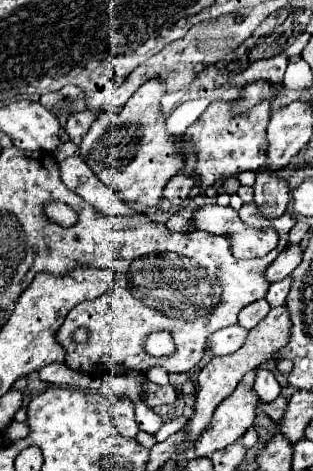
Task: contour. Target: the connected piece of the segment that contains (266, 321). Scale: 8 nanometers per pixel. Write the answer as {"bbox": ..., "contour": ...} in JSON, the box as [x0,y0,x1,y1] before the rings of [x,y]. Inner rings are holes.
{"bbox":[176,307,290,455],"contour":[[[274,307],[270,309],[270,313],[254,327],[250,329],[248,333],[248,339],[244,343],[244,347],[240,347],[240,351],[232,353],[232,355],[226,355],[226,357],[212,357],[208,361],[208,365],[200,371],[198,375],[198,381],[196,381],[196,403],[194,403],[194,413],[192,417],[188,419],[184,431],[186,431],[186,439],[178,445],[176,449],[176,455],[182,455],[186,449],[190,449],[196,439],[200,437],[202,429],[208,427],[210,419],[212,419],[212,413],[214,409],[236,389],[238,381],[252,369],[256,369],[260,363],[272,359],[272,355],[276,351],[280,351],[286,343],[288,343],[288,335],[290,335],[290,317],[288,317],[288,311],[286,307]]]}

